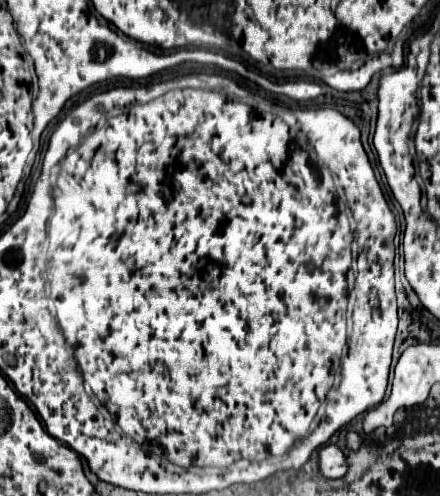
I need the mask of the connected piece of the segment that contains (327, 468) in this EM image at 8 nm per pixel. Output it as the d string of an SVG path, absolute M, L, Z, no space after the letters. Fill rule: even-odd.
M324 445L318 451L318 465L320 465L320 473L328 479L338 479L348 469L342 451L336 445Z

